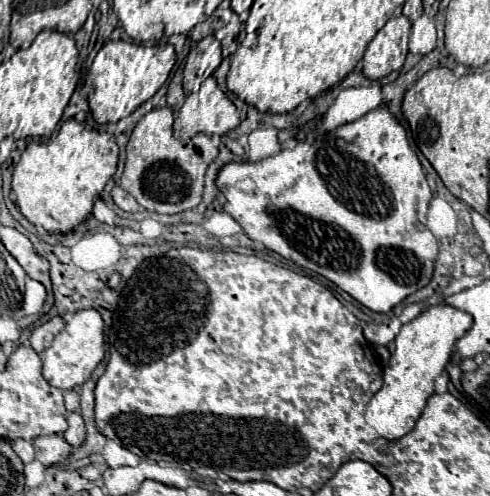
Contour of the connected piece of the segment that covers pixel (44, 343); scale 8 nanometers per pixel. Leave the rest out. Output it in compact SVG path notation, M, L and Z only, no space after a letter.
M55 316L55 318L47 320L45 324L37 326L37 328L33 330L33 334L31 334L31 346L33 346L33 350L39 352L39 354L41 354L43 350L47 350L47 346L51 346L53 338L55 338L63 328L65 328L65 320L63 320L61 316Z

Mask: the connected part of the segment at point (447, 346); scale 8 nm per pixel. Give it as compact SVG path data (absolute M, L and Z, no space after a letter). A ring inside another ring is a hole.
M445 302L429 306L415 320L405 324L395 338L395 352L389 358L389 366L385 368L383 388L367 404L367 424L379 430L379 434L383 434L387 440L395 440L407 434L421 416L427 398L435 392L433 382L445 370L455 342L471 328L471 324L473 318L469 312L463 312Z

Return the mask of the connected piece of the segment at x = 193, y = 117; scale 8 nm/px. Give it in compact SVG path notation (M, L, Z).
M215 78L201 84L199 92L189 94L175 118L175 138L189 140L203 132L207 136L223 136L241 122L235 104L217 88Z

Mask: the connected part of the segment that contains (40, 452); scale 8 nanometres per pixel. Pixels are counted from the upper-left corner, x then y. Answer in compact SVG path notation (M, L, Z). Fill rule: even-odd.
M51 434L51 436L37 436L33 440L35 446L35 456L39 462L45 466L53 466L63 462L73 454L73 446L61 436L61 434Z

